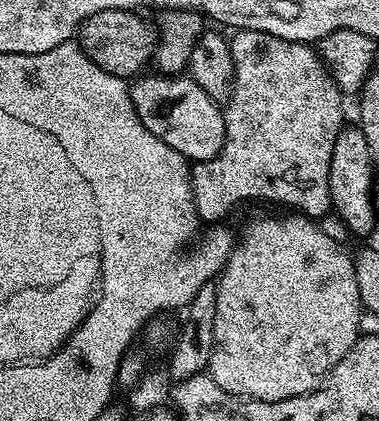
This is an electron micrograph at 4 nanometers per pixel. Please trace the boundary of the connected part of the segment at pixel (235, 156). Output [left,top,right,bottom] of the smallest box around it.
[190,30,344,222]

